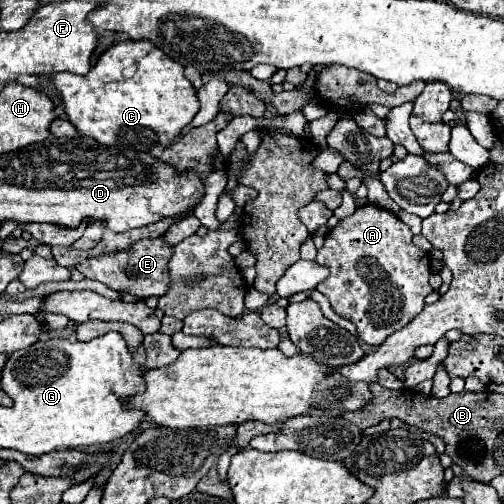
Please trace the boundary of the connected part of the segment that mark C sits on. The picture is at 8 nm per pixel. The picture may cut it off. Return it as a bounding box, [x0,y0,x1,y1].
[51,39,199,149]

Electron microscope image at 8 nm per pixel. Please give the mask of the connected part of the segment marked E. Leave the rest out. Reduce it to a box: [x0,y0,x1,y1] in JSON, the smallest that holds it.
[77,237,173,299]

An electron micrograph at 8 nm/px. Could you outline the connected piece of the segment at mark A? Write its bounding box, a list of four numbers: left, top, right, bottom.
[317,203,433,345]

